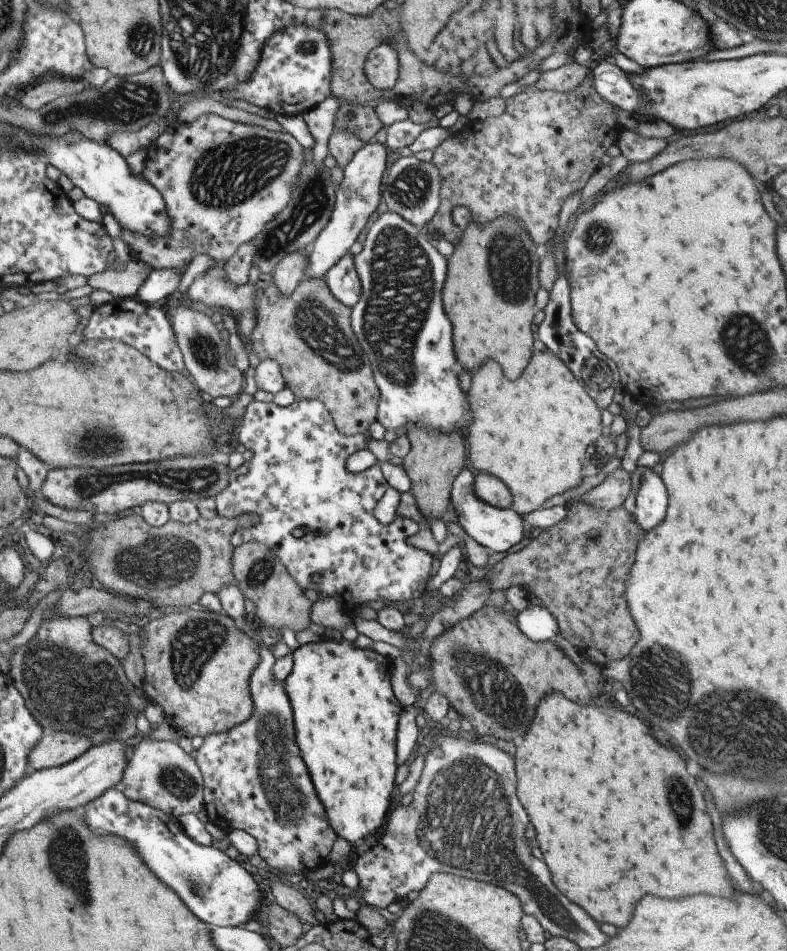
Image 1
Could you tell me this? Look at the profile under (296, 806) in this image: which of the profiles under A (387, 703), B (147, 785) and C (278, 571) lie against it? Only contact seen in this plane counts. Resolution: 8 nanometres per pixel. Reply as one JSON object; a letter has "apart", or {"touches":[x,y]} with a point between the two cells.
{"A":{"touches":[304,764]},"B":{"touches":[201,779]},"C":{"touches":[240,591]}}

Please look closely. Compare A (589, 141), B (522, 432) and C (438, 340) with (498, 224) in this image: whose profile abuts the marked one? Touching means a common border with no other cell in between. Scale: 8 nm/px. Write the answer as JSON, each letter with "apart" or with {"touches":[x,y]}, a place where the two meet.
{"A":{"touches":[515,218]},"B":{"touches":[501,369]},"C":{"touches":[446,315]}}

